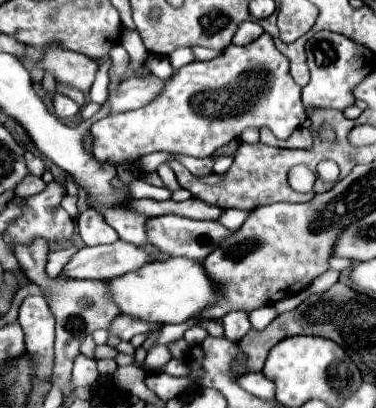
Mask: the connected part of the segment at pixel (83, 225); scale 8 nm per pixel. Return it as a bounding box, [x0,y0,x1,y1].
[78,208,118,246]

